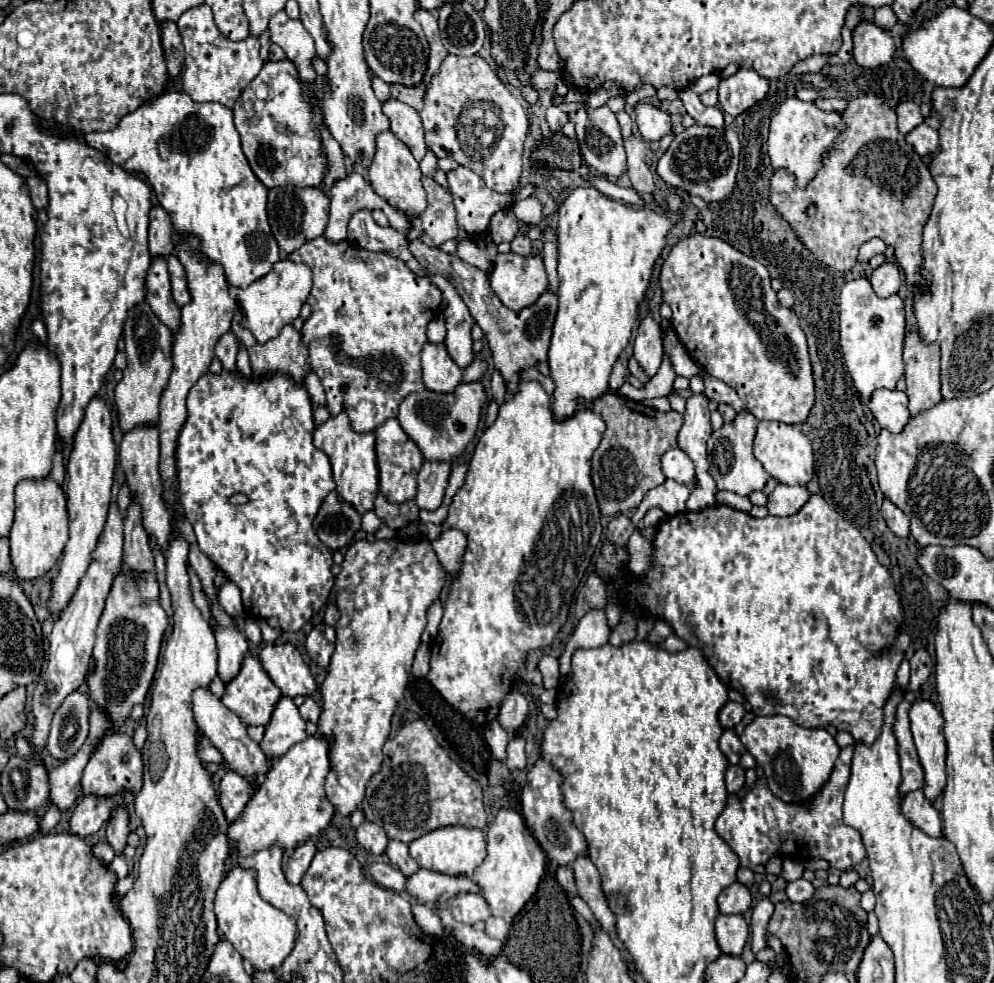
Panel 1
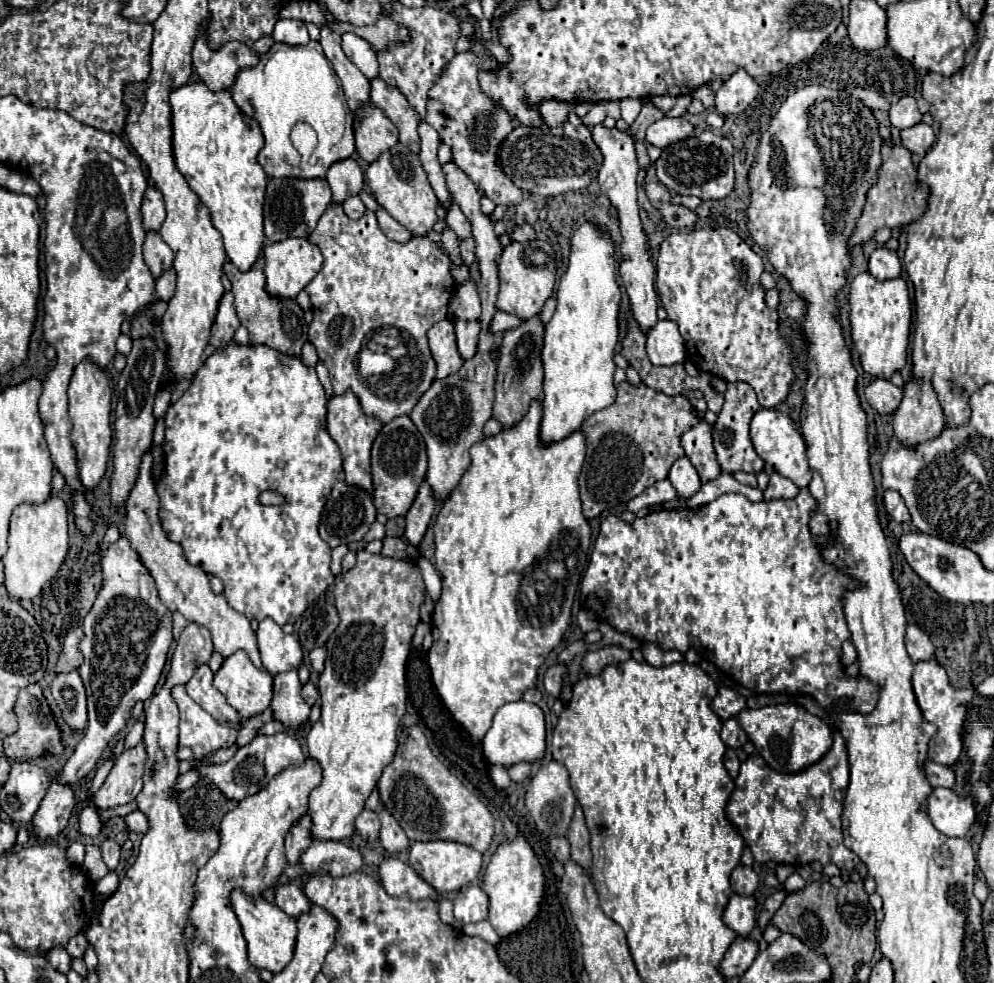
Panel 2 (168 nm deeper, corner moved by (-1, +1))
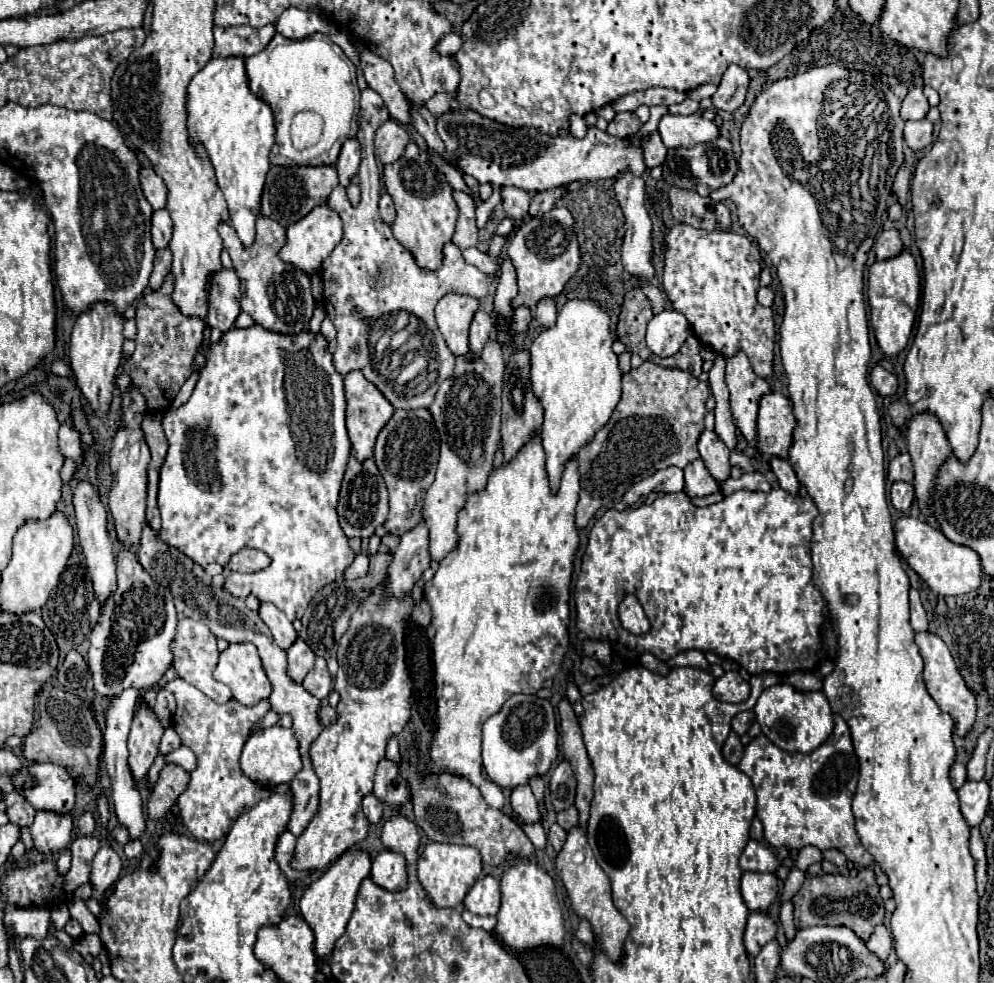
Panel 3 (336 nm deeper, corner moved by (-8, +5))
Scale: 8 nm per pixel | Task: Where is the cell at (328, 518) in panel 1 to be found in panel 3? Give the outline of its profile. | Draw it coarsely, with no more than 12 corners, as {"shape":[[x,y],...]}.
{"shape":[[349,458],[337,514],[347,538],[369,538],[389,514],[373,460]]}

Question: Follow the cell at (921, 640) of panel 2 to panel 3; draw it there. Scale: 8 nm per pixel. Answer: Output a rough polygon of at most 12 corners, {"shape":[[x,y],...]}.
{"shape":[[911,588],[911,626],[927,632],[927,616],[919,592]]}

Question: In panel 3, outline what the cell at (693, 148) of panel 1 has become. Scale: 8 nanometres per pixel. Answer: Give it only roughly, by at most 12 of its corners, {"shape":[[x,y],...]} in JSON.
{"shape":[[731,140],[667,150],[669,186],[707,196],[737,174]]}

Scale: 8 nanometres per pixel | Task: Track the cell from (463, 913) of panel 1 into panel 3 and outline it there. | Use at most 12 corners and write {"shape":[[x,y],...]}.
{"shape":[[477,880],[463,900],[465,910],[479,916],[497,914],[499,882]]}

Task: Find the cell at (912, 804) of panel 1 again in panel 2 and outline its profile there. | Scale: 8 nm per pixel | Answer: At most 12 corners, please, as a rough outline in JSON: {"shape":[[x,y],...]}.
{"shape":[[936,788],[928,816],[946,836],[966,836],[972,796]]}

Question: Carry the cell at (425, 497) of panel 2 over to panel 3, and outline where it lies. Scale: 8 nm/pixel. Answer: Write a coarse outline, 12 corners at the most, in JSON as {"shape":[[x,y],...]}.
{"shape":[[419,522],[401,536],[387,594],[409,592],[429,568],[429,532]]}

